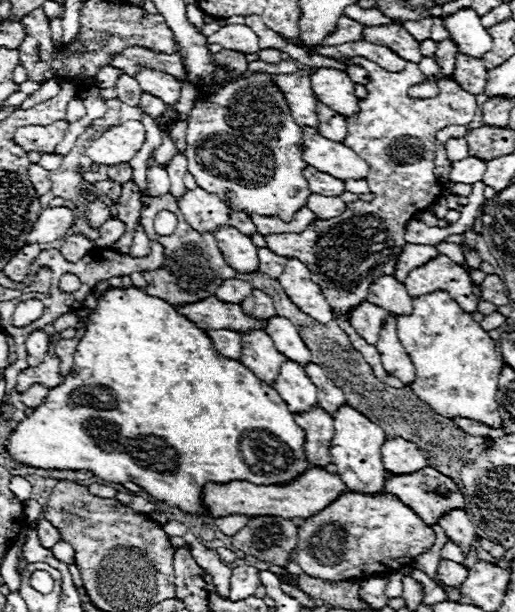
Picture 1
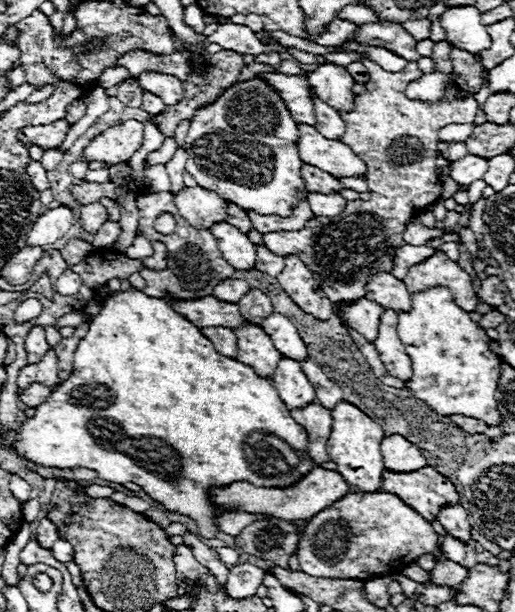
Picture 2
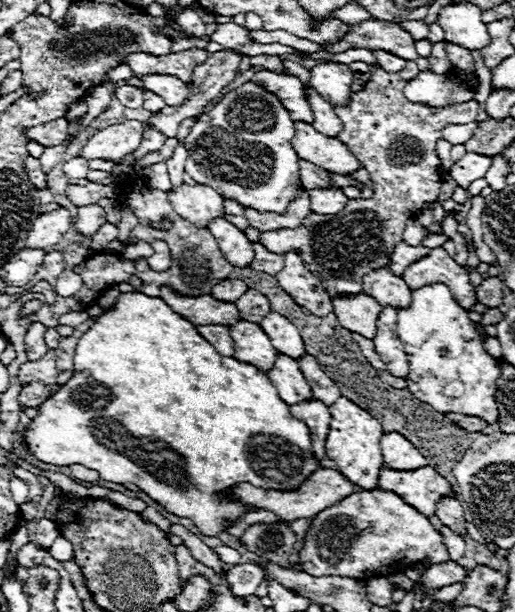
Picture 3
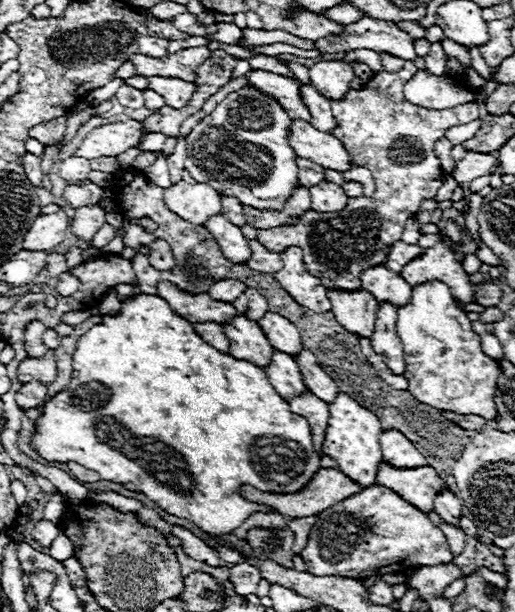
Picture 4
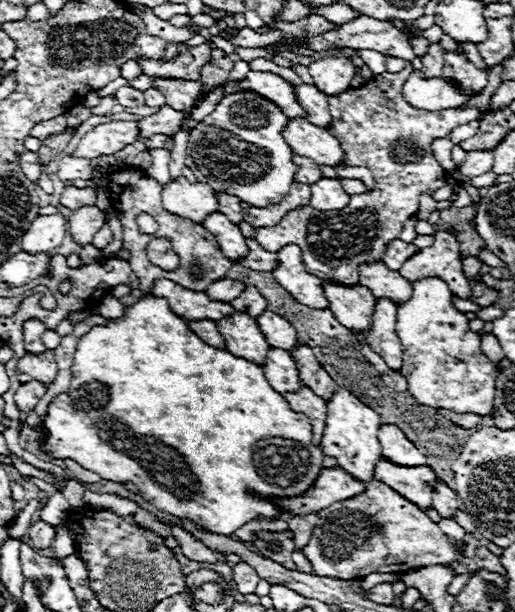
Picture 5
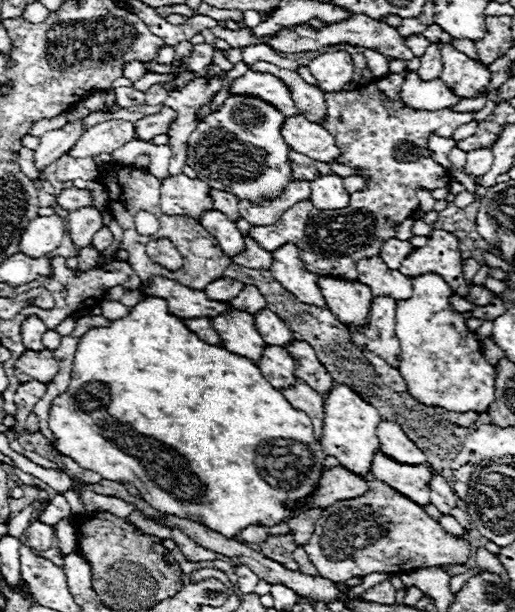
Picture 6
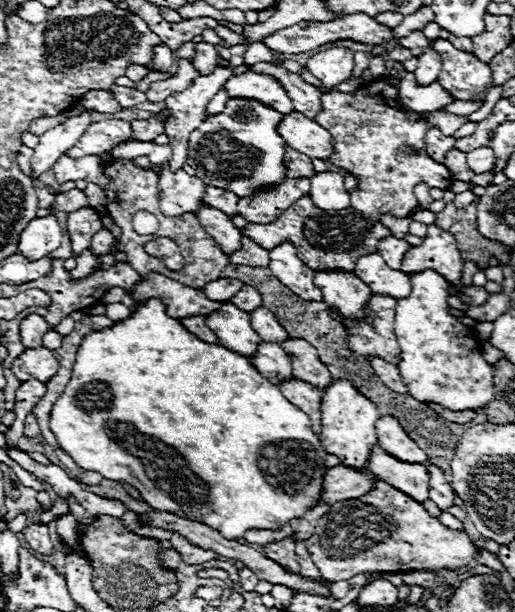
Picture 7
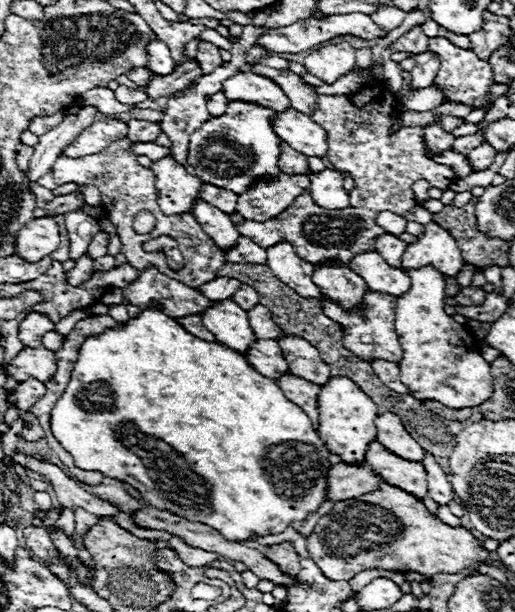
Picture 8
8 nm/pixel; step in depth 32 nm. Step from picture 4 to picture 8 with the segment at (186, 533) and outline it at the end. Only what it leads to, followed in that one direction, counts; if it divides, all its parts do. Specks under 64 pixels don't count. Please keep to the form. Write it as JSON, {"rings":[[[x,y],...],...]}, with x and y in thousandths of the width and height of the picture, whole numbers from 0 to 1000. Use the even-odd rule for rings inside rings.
{"rings":[[[334,876],[326,882],[326,895],[338,899],[346,905],[346,912],[353,912],[353,918],[361,918],[369,928],[388,928],[388,925],[400,925],[404,918],[416,918],[416,915],[427,915],[423,905],[416,902],[396,902],[396,899],[377,899],[373,892],[361,892],[350,879]]]}

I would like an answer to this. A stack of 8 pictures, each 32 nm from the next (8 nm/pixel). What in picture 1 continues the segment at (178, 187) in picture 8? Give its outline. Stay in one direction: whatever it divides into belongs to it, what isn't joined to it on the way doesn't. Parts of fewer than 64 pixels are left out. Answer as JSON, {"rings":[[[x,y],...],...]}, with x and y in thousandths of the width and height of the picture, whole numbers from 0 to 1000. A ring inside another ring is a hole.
{"rings":[[[396,307],[361,310],[361,317],[346,324],[346,337],[377,376],[416,379],[416,369],[443,369],[443,337]]]}

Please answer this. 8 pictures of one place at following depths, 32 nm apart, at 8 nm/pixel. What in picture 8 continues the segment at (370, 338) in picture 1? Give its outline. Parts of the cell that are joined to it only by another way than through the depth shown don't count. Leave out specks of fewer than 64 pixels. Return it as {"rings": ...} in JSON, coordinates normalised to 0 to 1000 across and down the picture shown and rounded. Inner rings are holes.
{"rings":[[[664,428],[610,435],[610,464],[621,467],[637,487],[656,487],[664,500],[695,500],[711,480],[711,461]]]}

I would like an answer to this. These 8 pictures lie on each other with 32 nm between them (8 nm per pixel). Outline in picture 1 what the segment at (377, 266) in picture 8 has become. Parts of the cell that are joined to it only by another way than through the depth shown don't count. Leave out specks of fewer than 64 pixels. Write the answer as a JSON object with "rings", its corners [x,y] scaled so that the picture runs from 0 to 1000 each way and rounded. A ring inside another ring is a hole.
{"rings":[[[738,451],[718,464],[715,490],[761,513],[796,513],[800,487],[788,467],[765,451]]]}

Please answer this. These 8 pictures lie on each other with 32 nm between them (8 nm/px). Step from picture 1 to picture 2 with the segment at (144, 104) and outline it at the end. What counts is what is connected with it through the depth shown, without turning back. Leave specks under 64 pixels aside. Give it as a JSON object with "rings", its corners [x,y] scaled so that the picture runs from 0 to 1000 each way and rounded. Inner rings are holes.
{"rings":[[[280,150],[280,157],[276,157],[276,176],[283,183],[291,183],[291,190],[295,190],[295,186],[311,186],[322,176],[322,170],[315,167],[315,160],[307,160],[307,157],[291,154],[291,150]]]}

